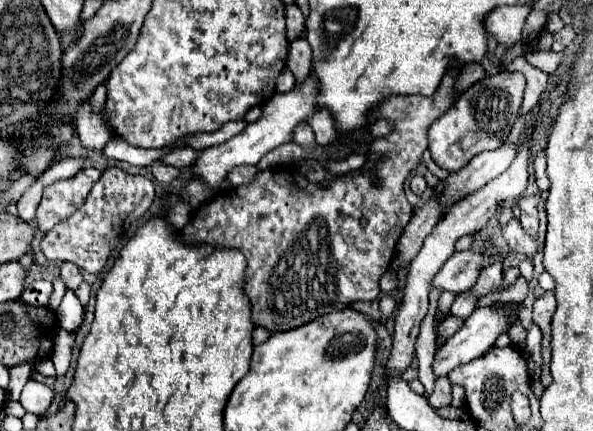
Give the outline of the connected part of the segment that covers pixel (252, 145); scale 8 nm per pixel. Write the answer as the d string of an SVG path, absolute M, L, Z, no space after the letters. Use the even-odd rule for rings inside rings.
M310 73L304 79L304 83L296 83L294 89L272 95L272 99L262 107L262 117L258 121L248 123L246 129L242 133L238 133L236 137L232 137L230 141L216 145L216 147L208 147L198 155L198 159L194 163L196 175L200 175L200 179L204 179L212 189L218 191L220 183L226 179L226 175L232 167L256 165L272 149L276 149L284 143L290 143L294 137L294 129L300 123L306 123L316 113L318 97L320 97L320 81L314 73Z

